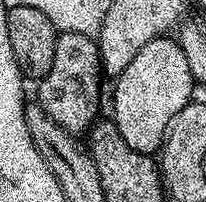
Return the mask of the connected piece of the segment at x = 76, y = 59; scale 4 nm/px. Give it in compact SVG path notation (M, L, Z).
M62 31L55 41L55 61L51 64L51 73L47 73L36 84L35 99L63 129L85 133L98 118L97 110L101 107L101 79L103 80L101 54L96 38L83 31Z

